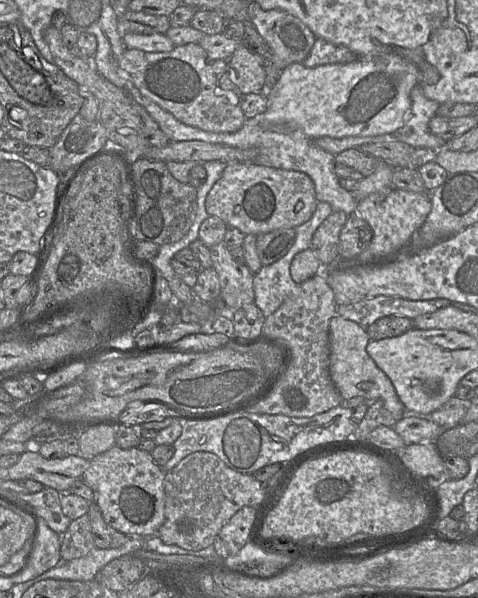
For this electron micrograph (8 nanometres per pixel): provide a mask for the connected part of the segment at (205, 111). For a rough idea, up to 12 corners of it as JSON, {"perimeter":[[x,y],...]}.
{"perimeter":[[197,43],[126,49],[120,68],[188,126],[234,133],[244,95]]}

